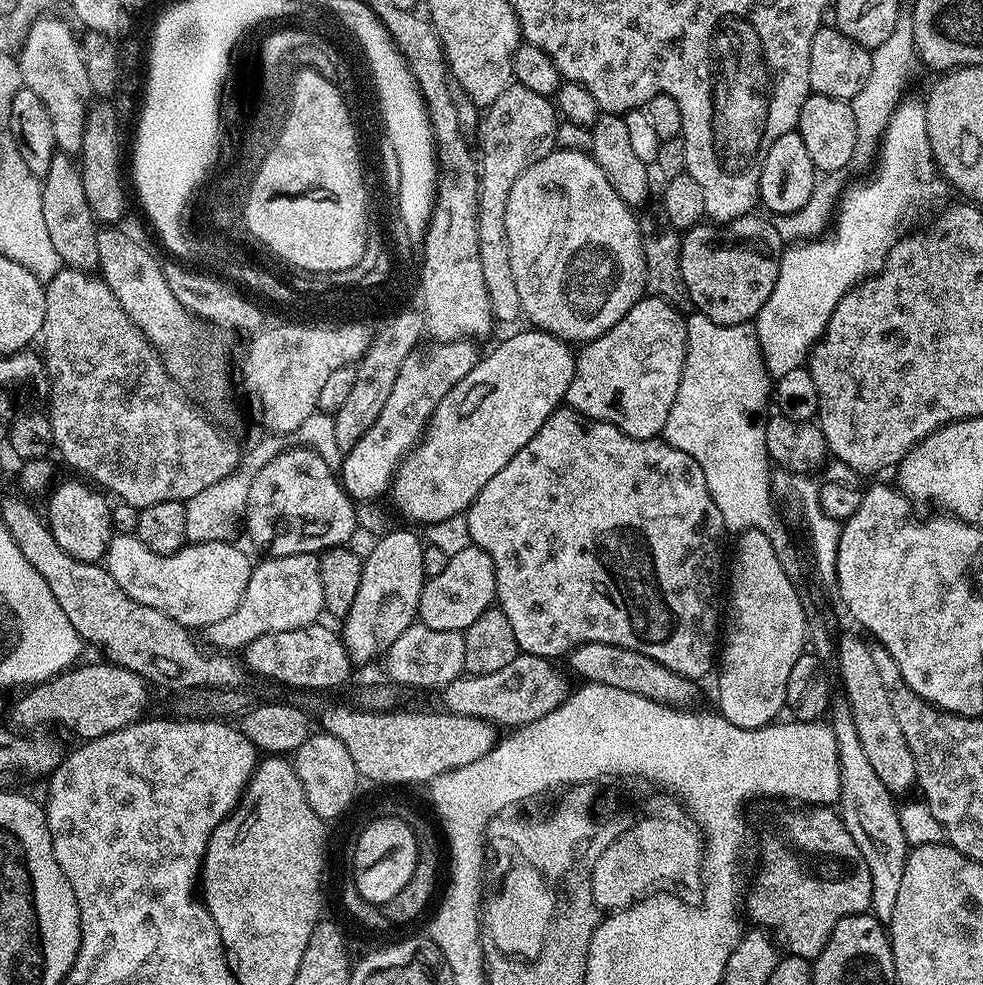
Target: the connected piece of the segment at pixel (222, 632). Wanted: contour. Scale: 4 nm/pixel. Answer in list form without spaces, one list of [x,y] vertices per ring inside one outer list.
[[[317,553],[264,558],[261,564],[253,567],[238,608],[224,621],[207,627],[207,643],[213,649],[232,654],[243,650],[254,638],[262,638],[262,634],[298,630],[315,624],[323,612],[322,574]]]

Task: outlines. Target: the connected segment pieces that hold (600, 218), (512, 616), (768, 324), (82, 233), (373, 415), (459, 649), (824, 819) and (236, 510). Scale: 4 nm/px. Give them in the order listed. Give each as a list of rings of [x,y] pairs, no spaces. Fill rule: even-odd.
[[[554,150],[542,162],[534,162],[530,170],[522,170],[514,186],[510,186],[510,198],[506,198],[504,225],[510,242],[510,270],[514,270],[522,313],[526,320],[528,316],[531,327],[569,342],[597,340],[645,295],[637,213],[614,194],[614,186],[606,182],[602,166],[589,153]]]
[[[561,406],[557,408],[550,418],[482,486],[478,498],[468,507],[466,517],[468,520],[471,543],[477,548],[486,550],[494,562],[496,575],[495,603],[504,611],[506,619],[514,629],[514,638],[518,642],[521,653],[526,656],[542,656],[545,658],[567,657],[568,653],[578,644],[590,642],[606,642],[614,646],[626,646],[626,650],[638,650],[638,654],[646,654],[660,662],[679,676],[685,676],[693,682],[713,671],[714,661],[718,656],[718,641],[722,636],[722,600],[720,604],[720,571],[725,571],[726,560],[720,557],[720,539],[726,534],[726,527],[722,514],[714,504],[710,491],[707,489],[706,477],[698,462],[682,450],[676,449],[663,438],[639,440],[628,436],[622,429],[607,424],[601,420],[592,420],[575,412],[573,408]]]
[[[905,98],[900,101],[886,126],[884,137],[880,140],[880,150],[871,172],[872,177],[869,180],[864,180],[861,184],[849,183],[840,193],[827,234],[785,247],[780,258],[778,282],[774,282],[770,298],[766,298],[754,321],[765,369],[772,378],[790,374],[790,370],[801,367],[807,361],[812,349],[824,339],[824,332],[828,329],[830,318],[841,298],[861,280],[876,275],[886,262],[890,250],[911,229],[908,227],[923,212],[938,207],[950,193],[950,185],[941,175],[936,159],[932,156],[926,126],[926,104],[923,99]]]
[[[57,154],[50,162],[50,170],[42,177],[42,218],[46,218],[46,230],[50,230],[50,242],[58,250],[61,261],[69,268],[95,273],[98,262],[98,221],[86,202],[86,190],[82,190],[82,174],[79,163],[71,155]]]
[[[407,310],[400,312],[380,333],[377,331],[371,337],[364,356],[355,365],[356,377],[350,395],[345,399],[344,405],[334,414],[334,435],[338,442],[338,450],[344,453],[358,446],[362,434],[378,422],[378,414],[382,414],[382,406],[386,406],[386,398],[390,398],[390,390],[394,390],[394,382],[402,370],[402,362],[421,343],[425,335],[424,317],[419,311]]]
[[[419,622],[411,624],[391,644],[386,653],[387,679],[397,686],[408,688],[443,689],[452,680],[459,680],[464,672],[464,634],[450,630],[430,630]]]
[[[788,806],[785,812],[780,812],[777,816],[772,816],[764,824],[764,829],[760,832],[760,869],[756,872],[756,877],[751,877],[750,887],[746,892],[746,916],[753,921],[756,926],[763,926],[774,937],[775,943],[787,955],[800,956],[803,960],[812,962],[817,956],[822,954],[822,950],[826,946],[826,942],[830,938],[830,934],[834,930],[834,926],[838,926],[838,922],[847,916],[859,916],[867,913],[872,907],[871,902],[871,878],[870,870],[867,869],[866,861],[862,856],[858,846],[854,844],[854,840],[847,833],[846,826],[840,819],[839,811],[833,810],[828,806]]]
[[[280,434],[265,435],[265,440],[260,440],[252,449],[243,453],[240,465],[226,478],[214,482],[214,486],[206,486],[194,498],[186,501],[186,534],[191,543],[214,542],[215,540],[227,541],[232,535],[232,519],[239,517],[248,507],[248,495],[250,486],[254,478],[258,478],[258,470],[270,462],[279,452],[283,452],[286,447],[285,437]]]

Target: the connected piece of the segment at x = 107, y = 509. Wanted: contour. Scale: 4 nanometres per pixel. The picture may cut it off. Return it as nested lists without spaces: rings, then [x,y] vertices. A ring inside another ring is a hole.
[[[80,478],[72,479],[76,480],[64,480],[60,485],[57,483],[47,493],[46,523],[54,534],[54,542],[58,542],[58,546],[62,546],[62,550],[66,550],[70,558],[78,558],[87,564],[95,564],[105,559],[107,546],[114,535],[112,504],[109,497],[99,487]]]

